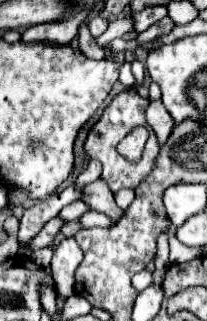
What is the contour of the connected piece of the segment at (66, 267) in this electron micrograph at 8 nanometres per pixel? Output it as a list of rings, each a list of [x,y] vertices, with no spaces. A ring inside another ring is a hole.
[[[74,238],[62,240],[60,246],[54,250],[52,278],[56,282],[56,290],[62,298],[68,298],[74,294],[74,272],[80,266],[83,258],[84,253]]]

